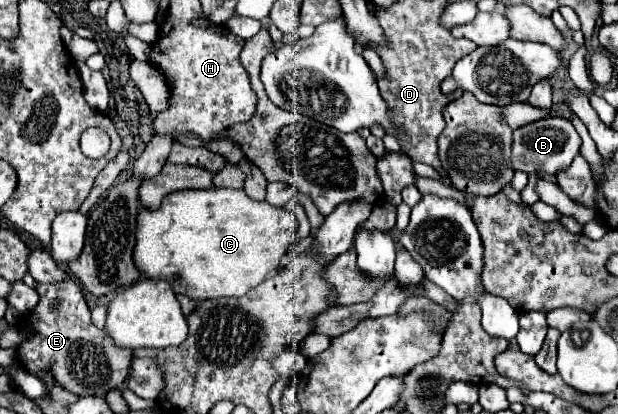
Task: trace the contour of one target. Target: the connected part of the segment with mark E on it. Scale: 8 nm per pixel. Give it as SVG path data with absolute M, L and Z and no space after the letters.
M68 278L66 284L40 284L38 294L40 304L28 316L36 334L20 346L18 364L32 374L50 368L52 376L78 396L106 396L106 392L118 388L128 376L132 350L116 346L104 330L92 324L80 286Z

